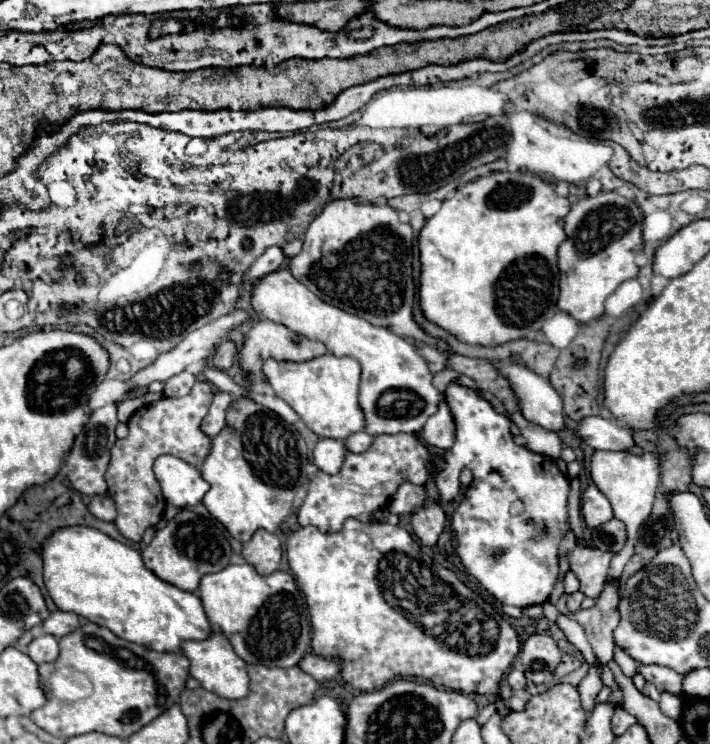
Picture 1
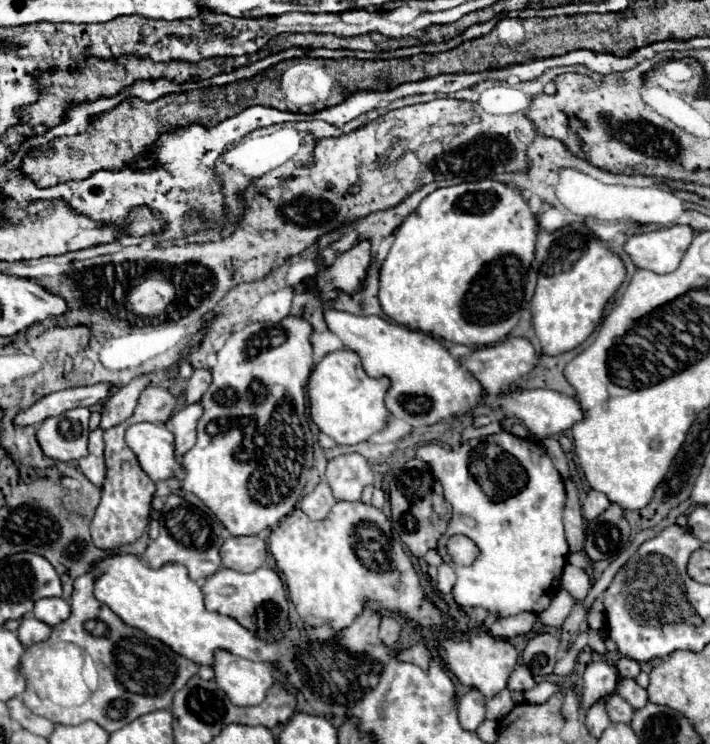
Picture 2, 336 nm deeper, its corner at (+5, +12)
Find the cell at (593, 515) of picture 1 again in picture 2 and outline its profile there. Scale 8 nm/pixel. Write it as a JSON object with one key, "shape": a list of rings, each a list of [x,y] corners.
{"shape":[[[590,490],[584,504],[582,504],[582,514],[584,518],[588,520],[594,520],[598,514],[602,514],[606,508],[610,506],[610,500],[606,498],[606,494],[602,492],[596,492],[596,490]]]}

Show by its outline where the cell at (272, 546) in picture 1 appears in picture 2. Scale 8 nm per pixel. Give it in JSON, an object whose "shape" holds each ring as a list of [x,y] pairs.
{"shape":[[[230,536],[224,540],[220,554],[226,568],[238,572],[254,572],[256,568],[264,566],[268,550],[260,536]]]}

